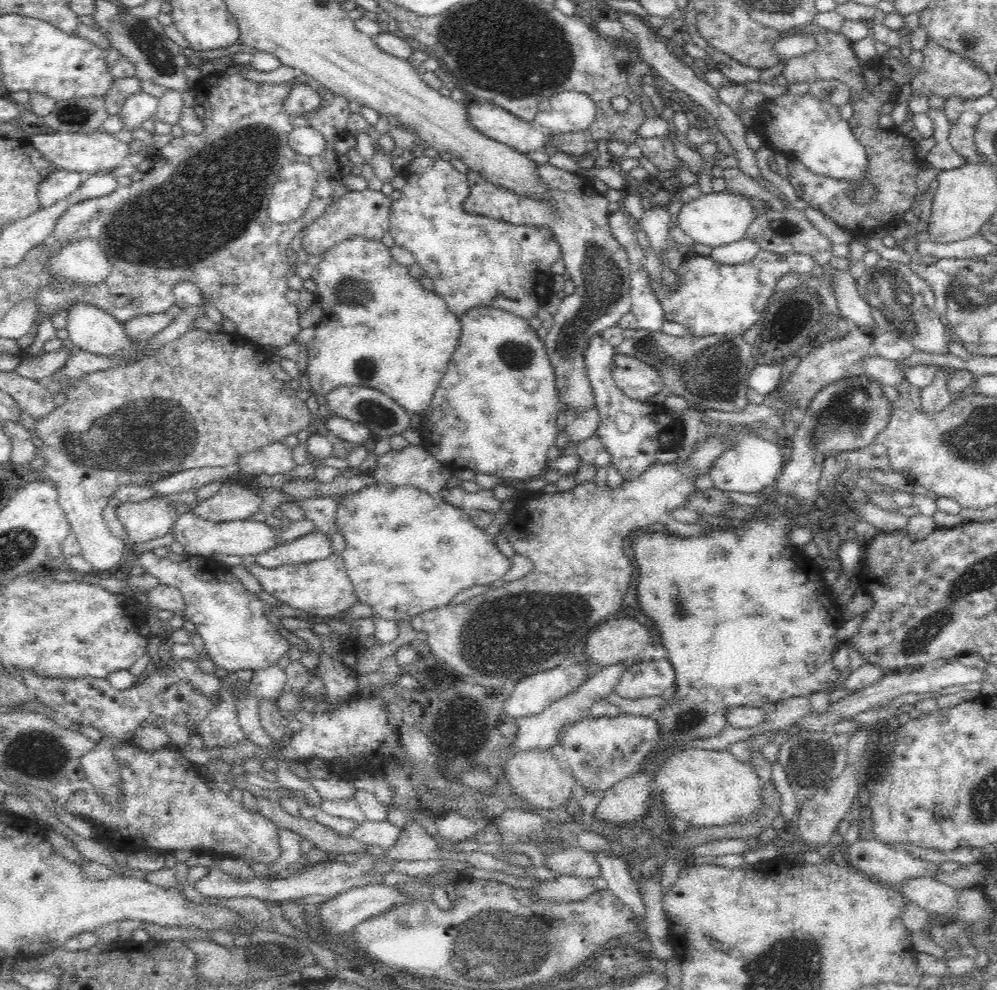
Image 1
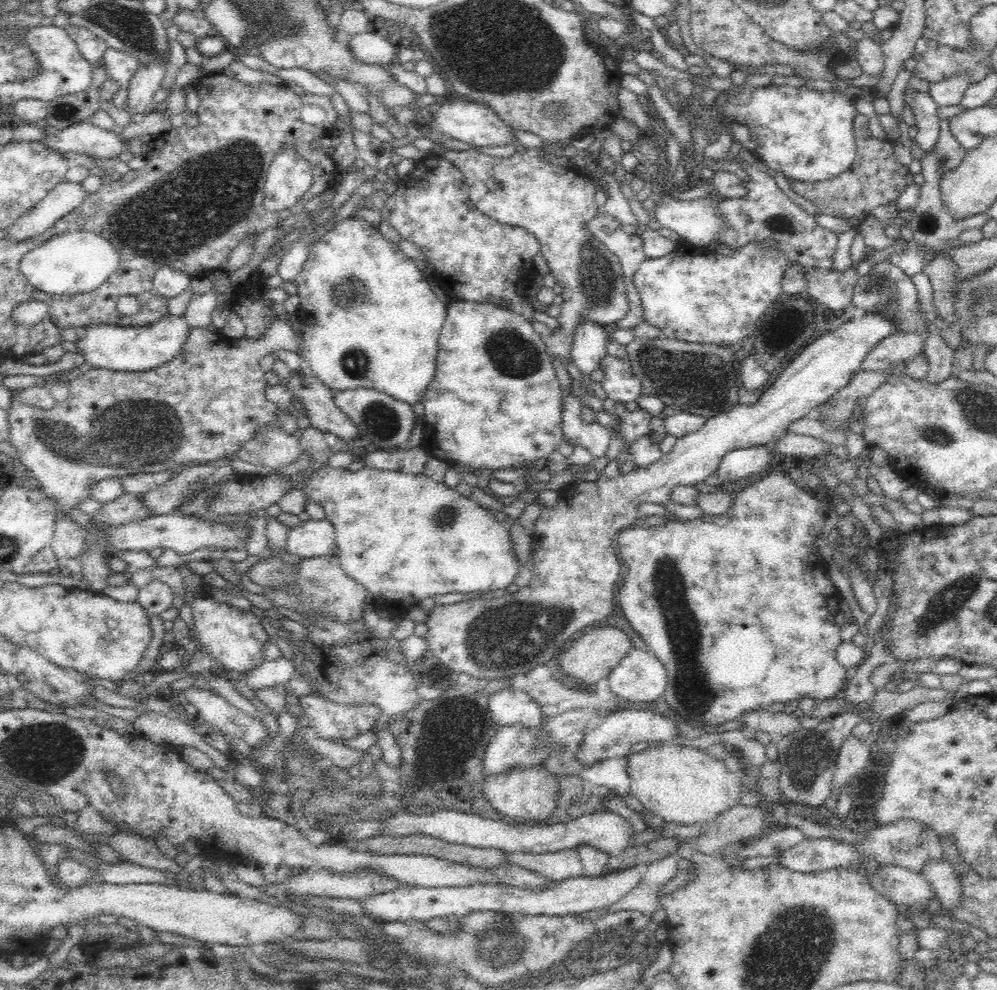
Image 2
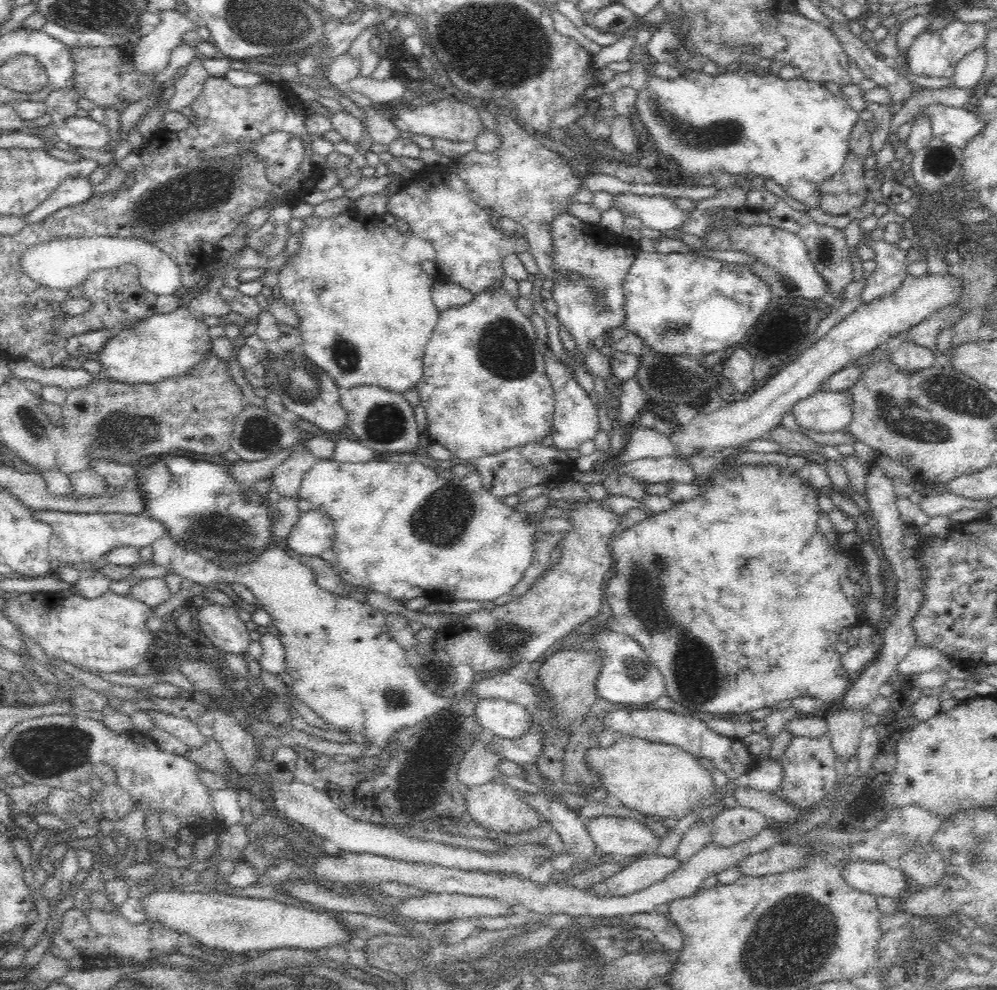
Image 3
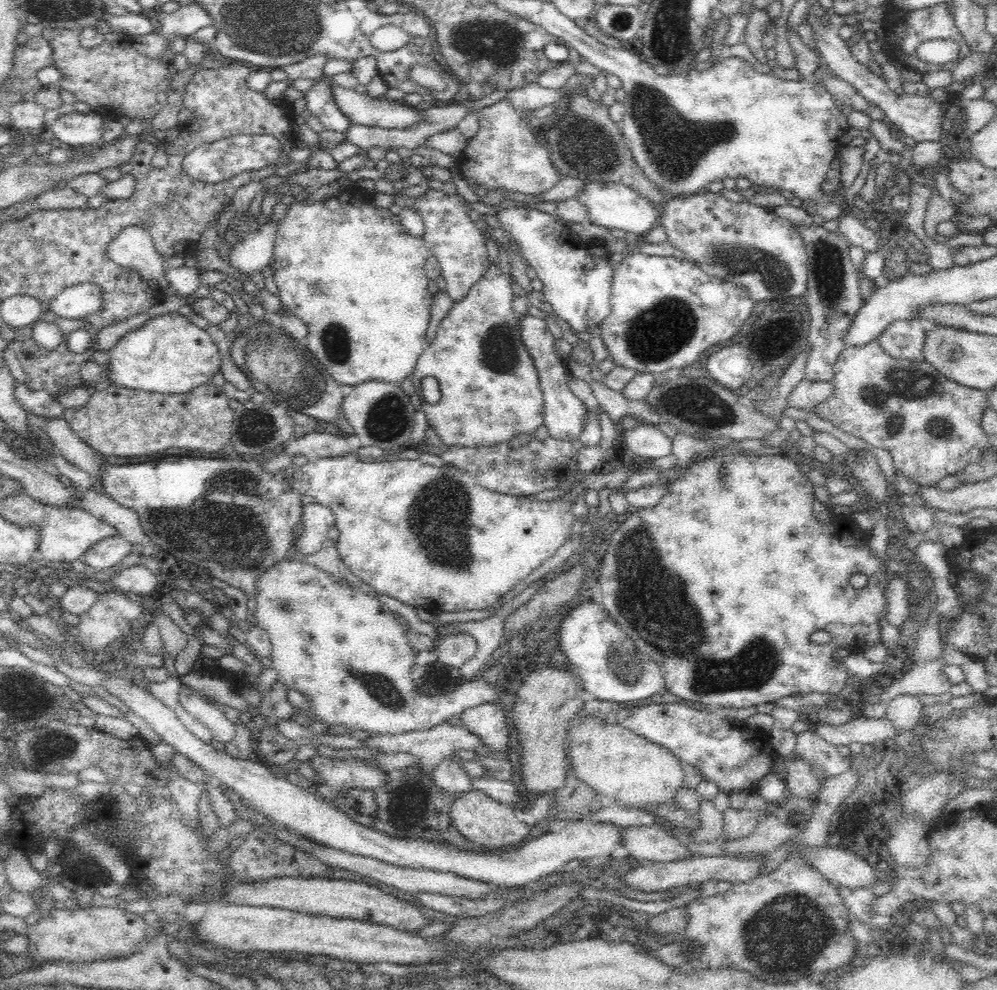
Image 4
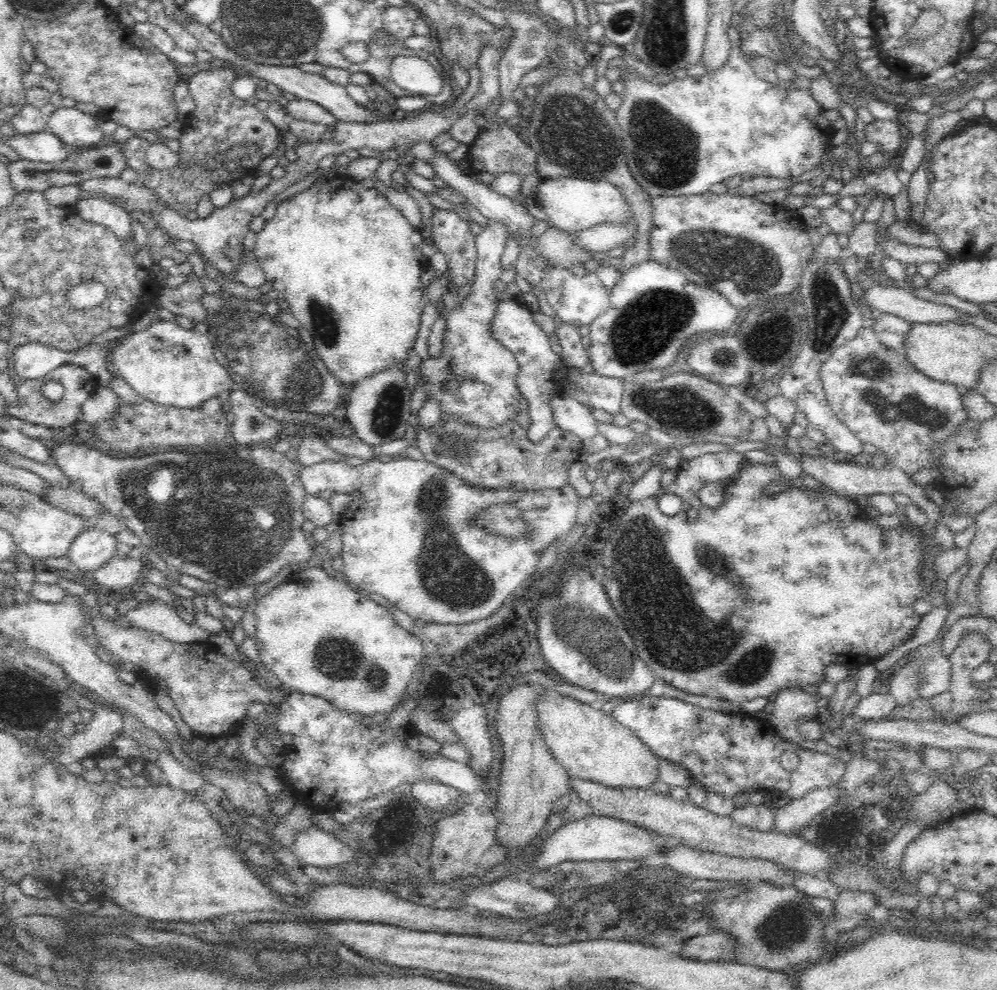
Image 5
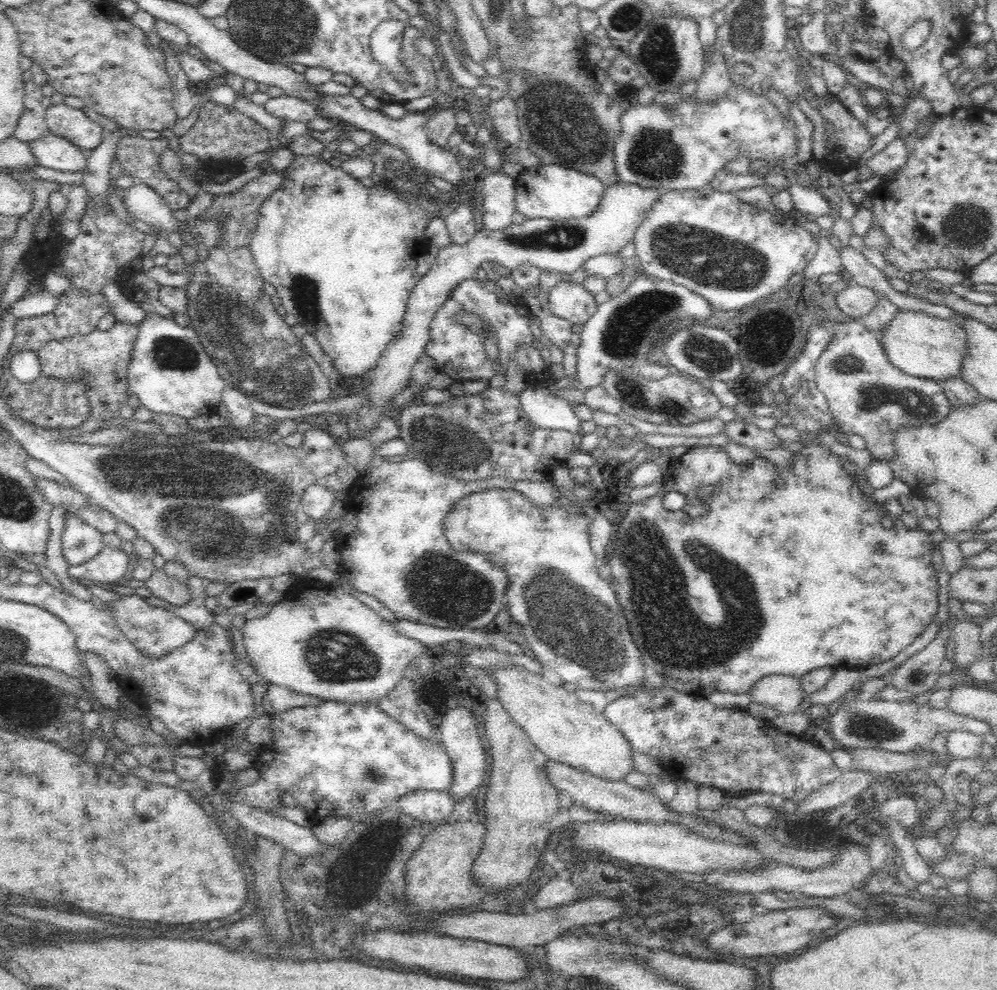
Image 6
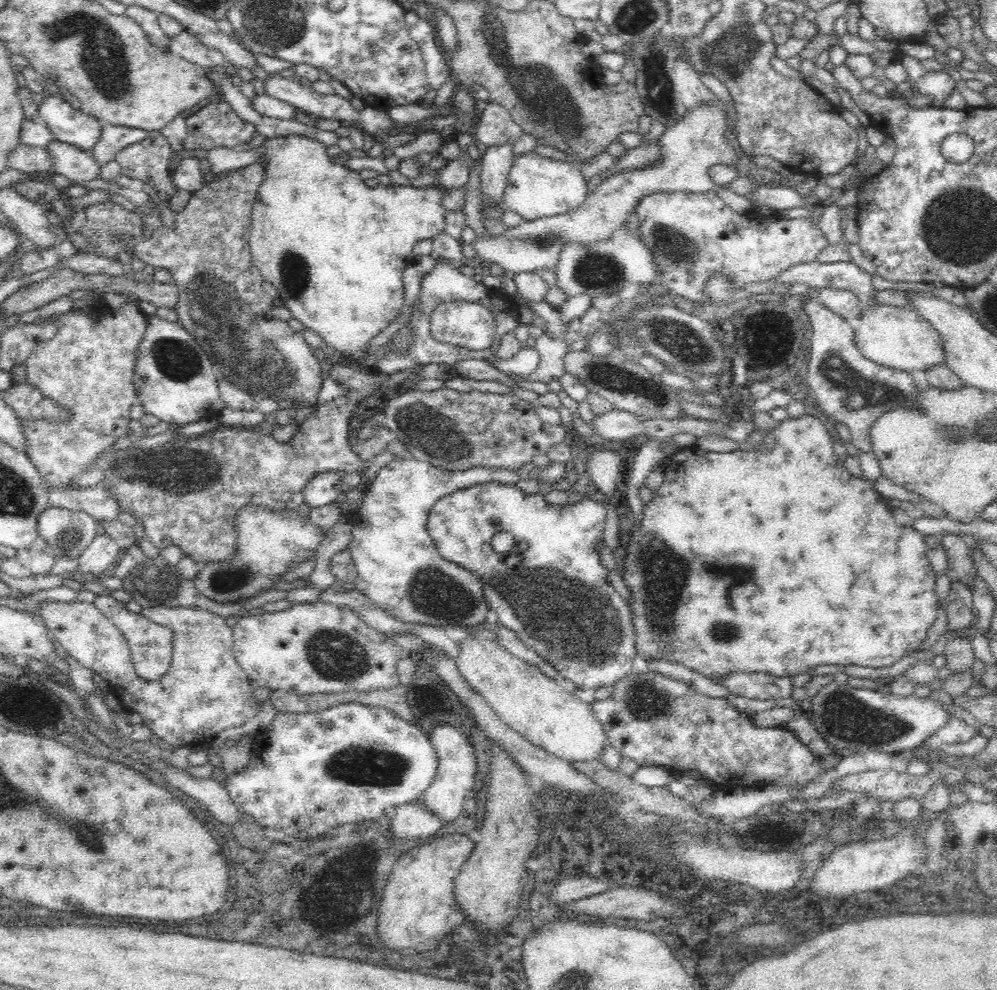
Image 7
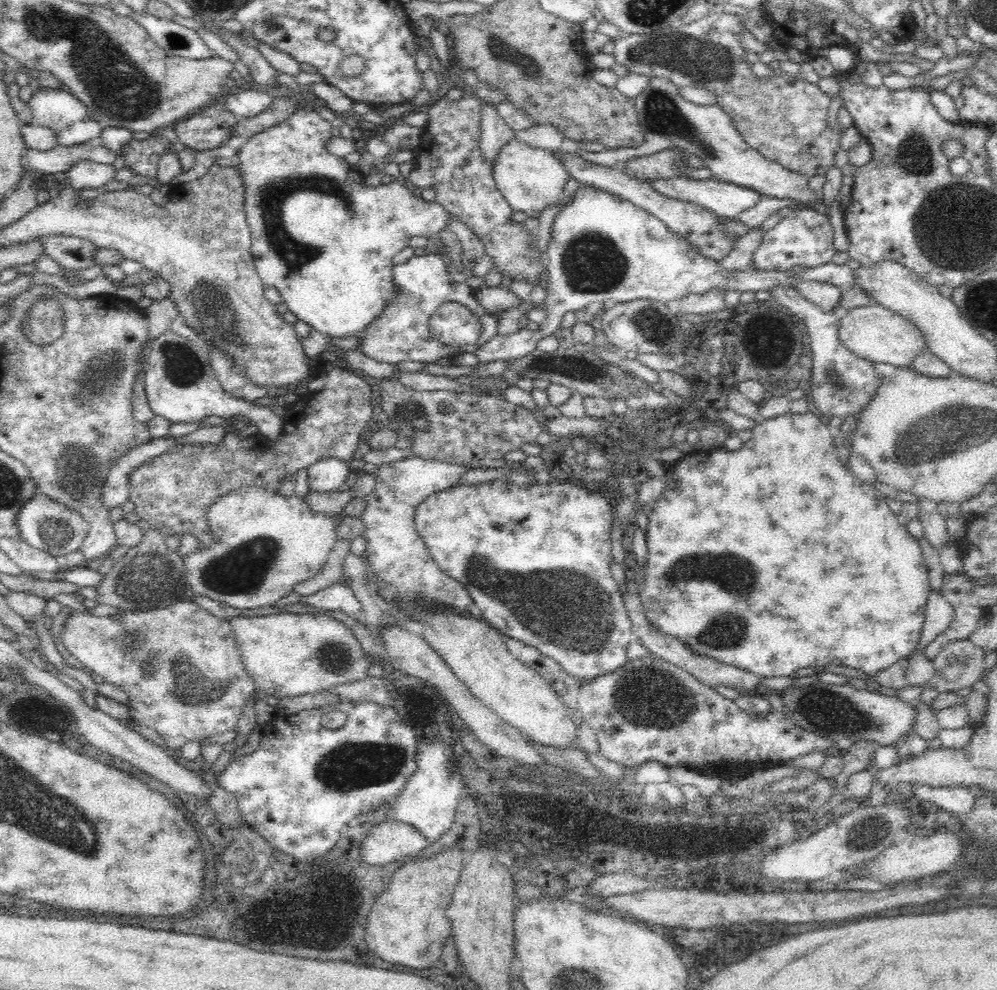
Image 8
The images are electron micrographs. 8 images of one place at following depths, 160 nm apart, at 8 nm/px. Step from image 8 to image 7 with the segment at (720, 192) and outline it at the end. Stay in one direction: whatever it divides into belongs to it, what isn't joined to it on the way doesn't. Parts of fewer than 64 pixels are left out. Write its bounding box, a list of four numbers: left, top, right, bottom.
[753,185,808,212]

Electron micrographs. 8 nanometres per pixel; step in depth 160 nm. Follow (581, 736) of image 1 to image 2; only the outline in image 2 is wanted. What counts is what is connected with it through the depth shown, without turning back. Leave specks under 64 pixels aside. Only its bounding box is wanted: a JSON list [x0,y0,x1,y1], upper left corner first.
[576,708,679,769]

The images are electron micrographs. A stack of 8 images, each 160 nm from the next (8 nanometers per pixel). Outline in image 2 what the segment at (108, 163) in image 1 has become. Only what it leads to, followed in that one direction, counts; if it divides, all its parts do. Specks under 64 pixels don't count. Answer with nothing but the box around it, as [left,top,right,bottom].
[41,122,127,160]

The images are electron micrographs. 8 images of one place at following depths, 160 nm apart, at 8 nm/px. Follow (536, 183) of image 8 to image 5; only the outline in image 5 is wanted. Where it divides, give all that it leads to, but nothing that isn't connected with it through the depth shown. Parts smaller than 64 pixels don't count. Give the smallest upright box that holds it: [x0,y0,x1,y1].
[538,178,636,234]

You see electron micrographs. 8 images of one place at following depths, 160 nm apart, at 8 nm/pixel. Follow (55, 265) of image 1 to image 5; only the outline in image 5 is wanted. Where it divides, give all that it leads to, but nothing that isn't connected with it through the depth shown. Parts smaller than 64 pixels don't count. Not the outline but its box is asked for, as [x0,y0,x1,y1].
[71,195,134,243]

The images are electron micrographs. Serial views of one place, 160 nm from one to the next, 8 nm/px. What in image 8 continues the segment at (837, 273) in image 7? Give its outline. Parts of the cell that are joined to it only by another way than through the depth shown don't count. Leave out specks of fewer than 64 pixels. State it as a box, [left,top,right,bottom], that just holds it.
[539,187,857,337]

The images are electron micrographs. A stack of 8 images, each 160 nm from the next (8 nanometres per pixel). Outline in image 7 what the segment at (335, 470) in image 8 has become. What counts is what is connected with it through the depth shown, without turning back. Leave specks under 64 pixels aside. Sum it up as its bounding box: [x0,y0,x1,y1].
[300,471,343,510]

